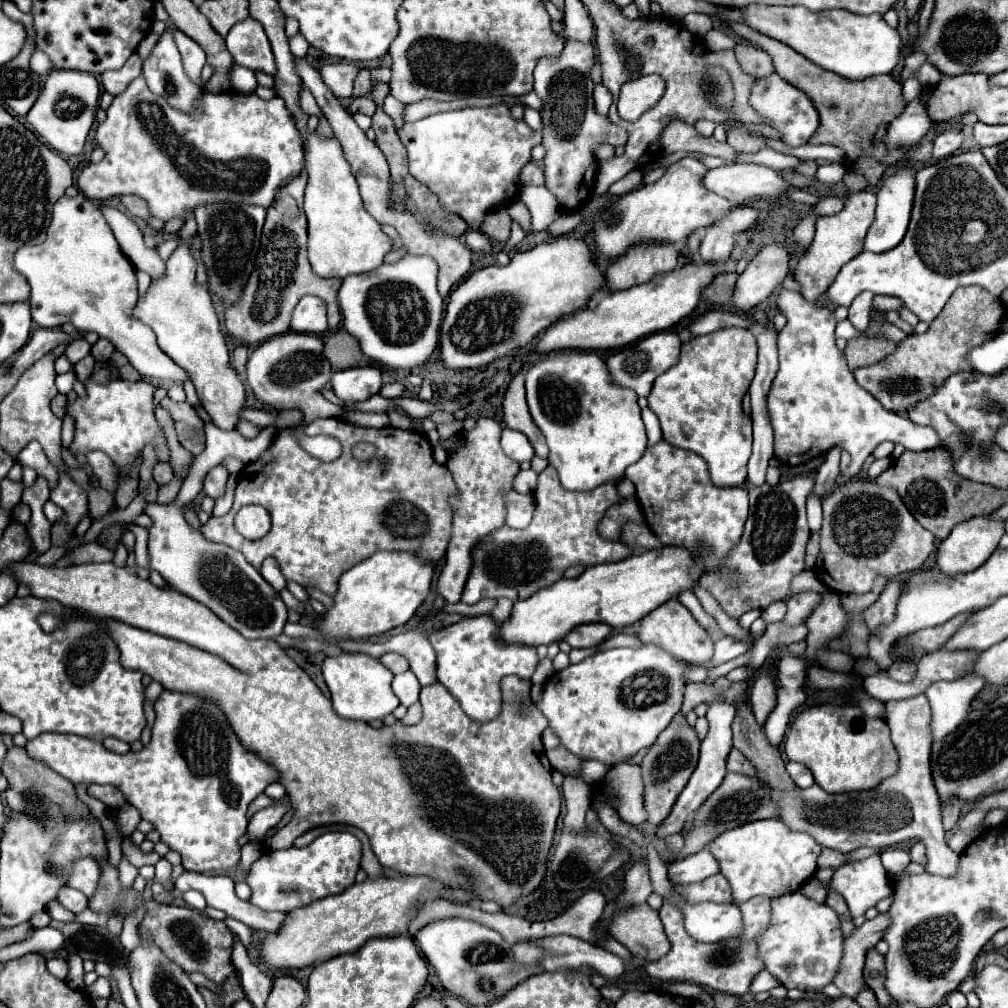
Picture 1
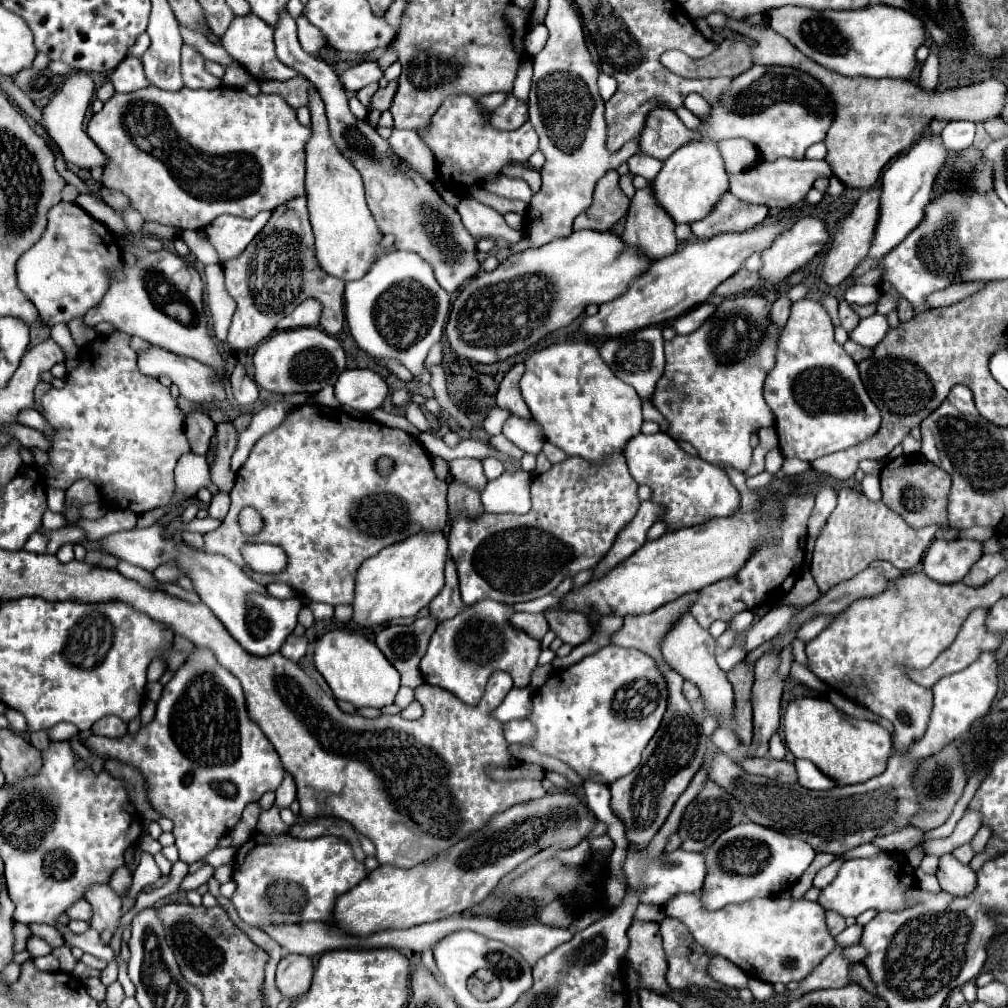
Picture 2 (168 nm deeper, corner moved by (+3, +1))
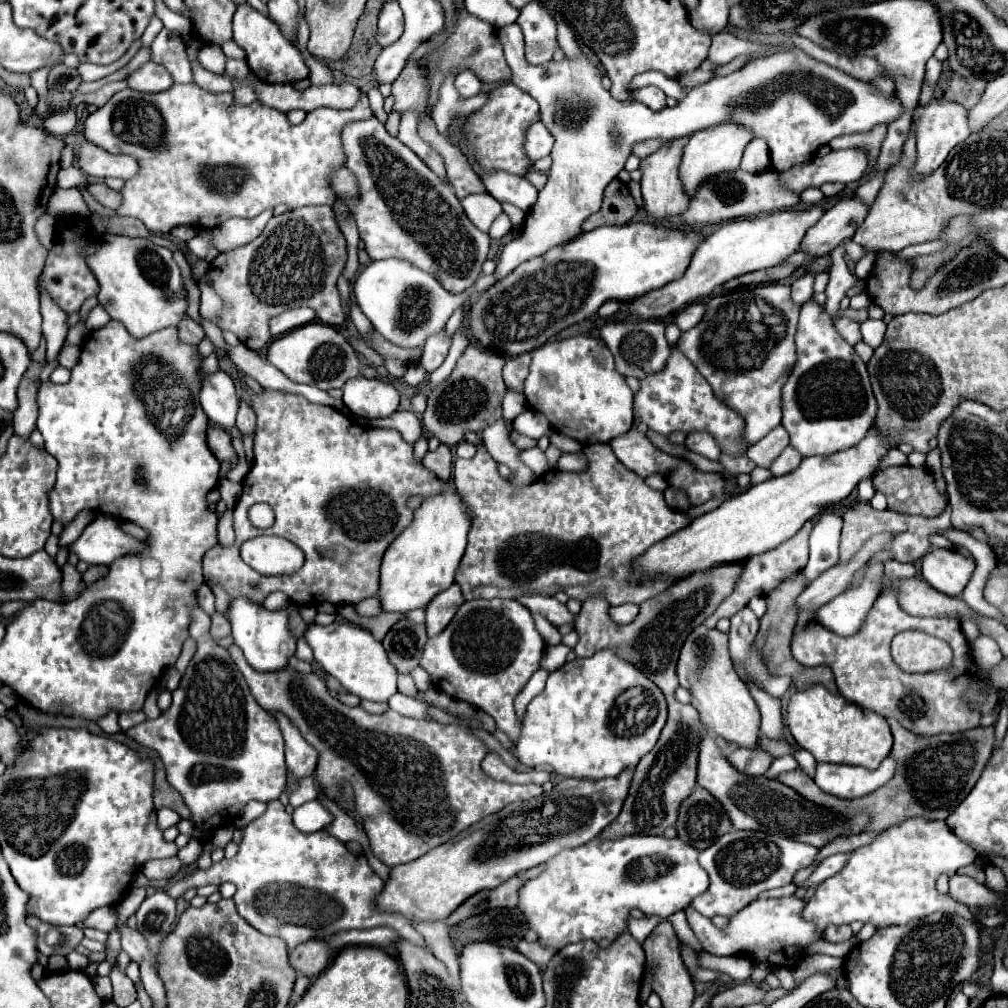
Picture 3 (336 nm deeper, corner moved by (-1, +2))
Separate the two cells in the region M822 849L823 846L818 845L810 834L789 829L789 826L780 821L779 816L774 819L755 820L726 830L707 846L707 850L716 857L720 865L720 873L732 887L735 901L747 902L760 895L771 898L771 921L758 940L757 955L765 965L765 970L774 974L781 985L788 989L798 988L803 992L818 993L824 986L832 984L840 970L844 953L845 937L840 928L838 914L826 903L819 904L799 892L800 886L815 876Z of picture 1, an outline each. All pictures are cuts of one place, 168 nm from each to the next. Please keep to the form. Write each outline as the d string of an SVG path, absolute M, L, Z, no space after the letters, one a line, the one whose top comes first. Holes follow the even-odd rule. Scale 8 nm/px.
M779 816L726 830L707 846L732 887L733 898L740 903L760 895L774 899L799 891L802 884L815 876L822 849L810 834L789 829Z
M797 891L771 899L771 921L758 940L757 955L765 965L765 970L774 974L781 985L788 989L798 988L803 992L818 993L824 986L834 982L837 971L840 970L844 939L835 910L826 903L819 904Z

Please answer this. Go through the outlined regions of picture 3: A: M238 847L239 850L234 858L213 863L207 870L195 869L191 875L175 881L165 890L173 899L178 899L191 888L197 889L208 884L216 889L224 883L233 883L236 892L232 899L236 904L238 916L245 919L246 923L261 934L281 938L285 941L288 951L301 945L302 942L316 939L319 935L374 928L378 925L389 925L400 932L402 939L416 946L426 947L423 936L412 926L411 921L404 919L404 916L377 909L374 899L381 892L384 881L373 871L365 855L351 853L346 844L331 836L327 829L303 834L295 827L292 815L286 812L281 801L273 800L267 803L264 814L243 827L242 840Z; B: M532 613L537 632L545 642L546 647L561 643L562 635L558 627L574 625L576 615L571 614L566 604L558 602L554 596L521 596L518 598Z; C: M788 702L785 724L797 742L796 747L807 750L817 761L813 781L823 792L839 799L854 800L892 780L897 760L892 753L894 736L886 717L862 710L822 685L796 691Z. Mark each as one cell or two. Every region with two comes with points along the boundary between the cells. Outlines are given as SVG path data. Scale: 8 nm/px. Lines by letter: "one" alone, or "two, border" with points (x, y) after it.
A: one
B: two, border (532, 613), (539, 613), (558, 626)
C: two, border (891, 753), (872, 770), (858, 765), (830, 762), (818, 763)

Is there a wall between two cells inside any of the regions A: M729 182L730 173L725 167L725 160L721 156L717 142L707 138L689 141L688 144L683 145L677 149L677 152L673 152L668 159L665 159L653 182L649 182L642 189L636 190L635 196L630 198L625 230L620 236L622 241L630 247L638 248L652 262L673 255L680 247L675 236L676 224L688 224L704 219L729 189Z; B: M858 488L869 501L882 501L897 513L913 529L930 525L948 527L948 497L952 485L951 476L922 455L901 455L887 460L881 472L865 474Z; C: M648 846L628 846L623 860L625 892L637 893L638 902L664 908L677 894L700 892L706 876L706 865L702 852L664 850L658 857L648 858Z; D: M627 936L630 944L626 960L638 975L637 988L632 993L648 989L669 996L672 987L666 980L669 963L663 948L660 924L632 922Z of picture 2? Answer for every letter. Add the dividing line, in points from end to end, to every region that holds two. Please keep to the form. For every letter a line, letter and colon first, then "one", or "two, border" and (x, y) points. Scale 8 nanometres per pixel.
A: two, border (652, 182), (653, 196), (676, 223)
B: two, border (879, 473), (879, 487), (882, 500)
C: one
D: one

